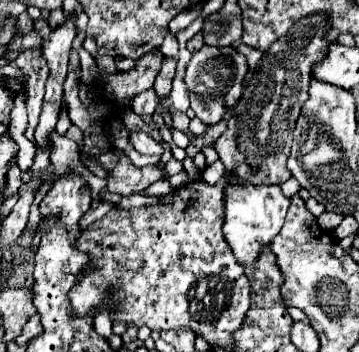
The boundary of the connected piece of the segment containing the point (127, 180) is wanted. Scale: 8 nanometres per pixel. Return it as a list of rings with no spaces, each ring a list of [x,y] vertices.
[[[120,152],[120,164],[116,164],[112,176],[108,178],[106,192],[114,194],[136,194],[146,190],[150,184],[162,178],[160,166],[144,166],[136,168],[124,152]]]

